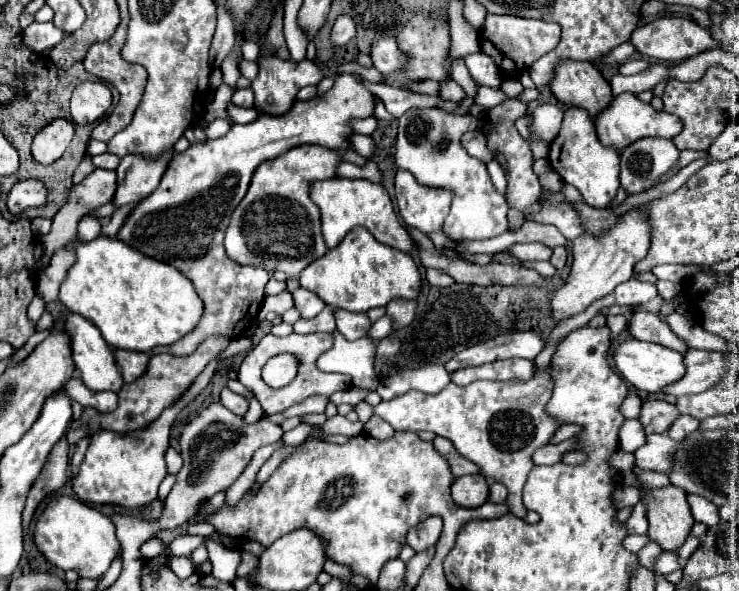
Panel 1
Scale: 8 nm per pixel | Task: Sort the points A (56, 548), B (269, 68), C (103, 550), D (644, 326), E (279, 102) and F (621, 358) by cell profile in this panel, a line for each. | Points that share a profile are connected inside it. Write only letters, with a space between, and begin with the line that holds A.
A C
B E
D
F

